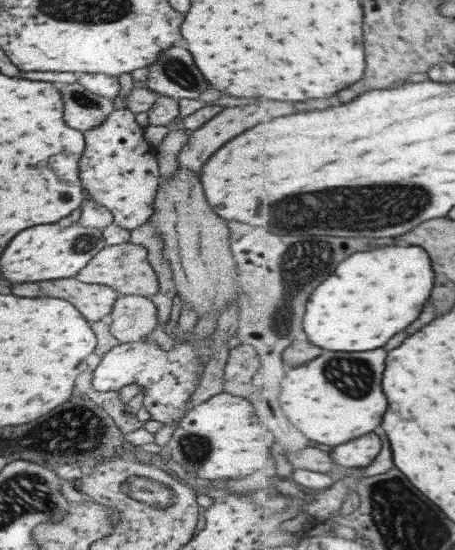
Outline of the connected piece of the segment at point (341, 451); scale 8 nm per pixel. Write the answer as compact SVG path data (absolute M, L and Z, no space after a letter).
M370 432L368 436L356 438L352 442L334 447L330 452L335 464L345 466L350 470L370 466L376 460L376 456L382 450L382 440L376 432Z

